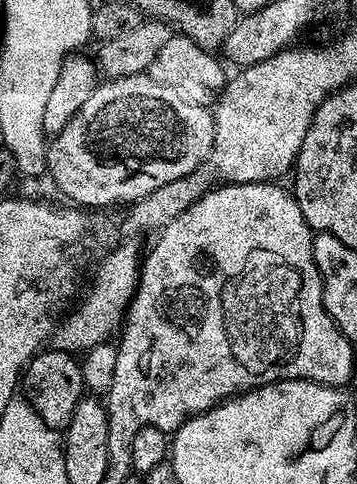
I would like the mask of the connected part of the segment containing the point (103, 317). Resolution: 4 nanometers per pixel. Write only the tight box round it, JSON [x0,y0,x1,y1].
[51,241,142,353]

